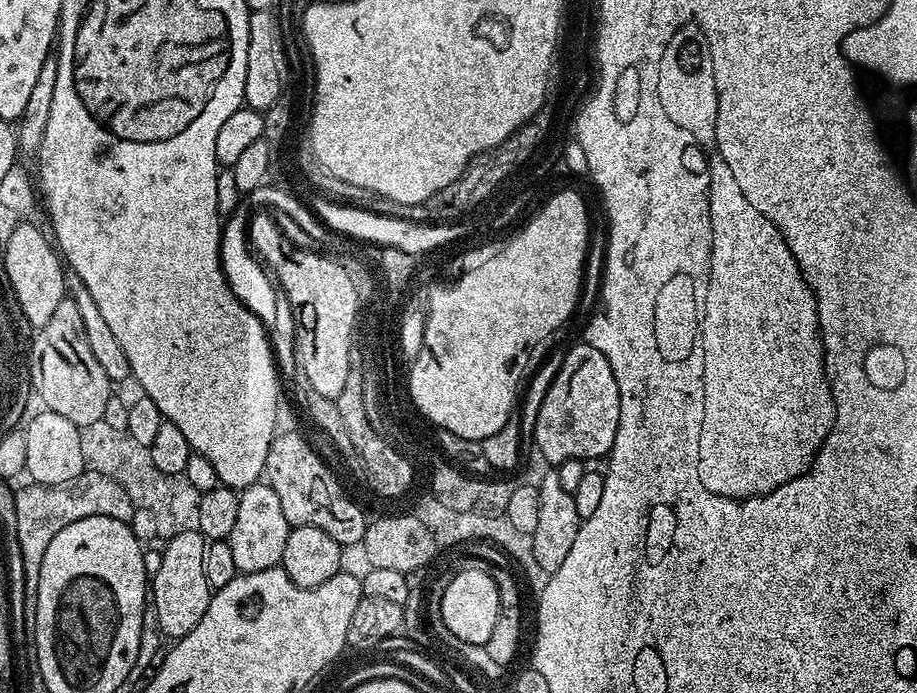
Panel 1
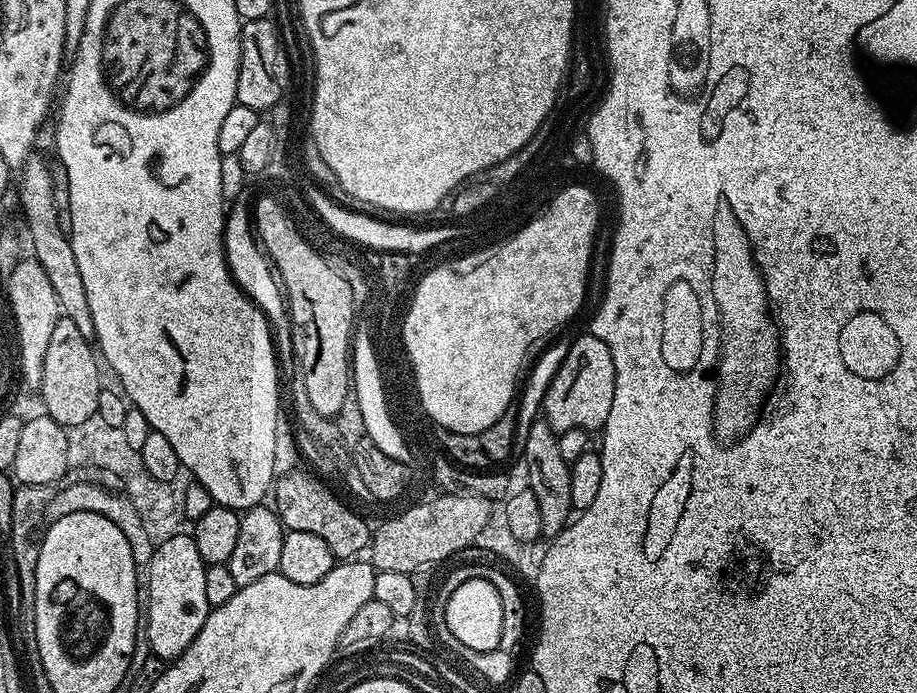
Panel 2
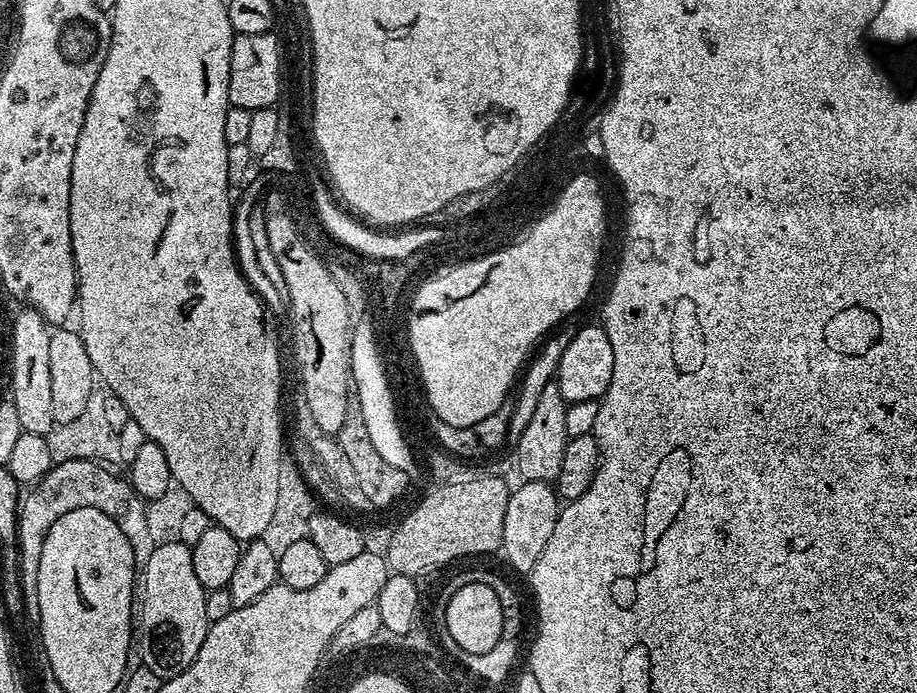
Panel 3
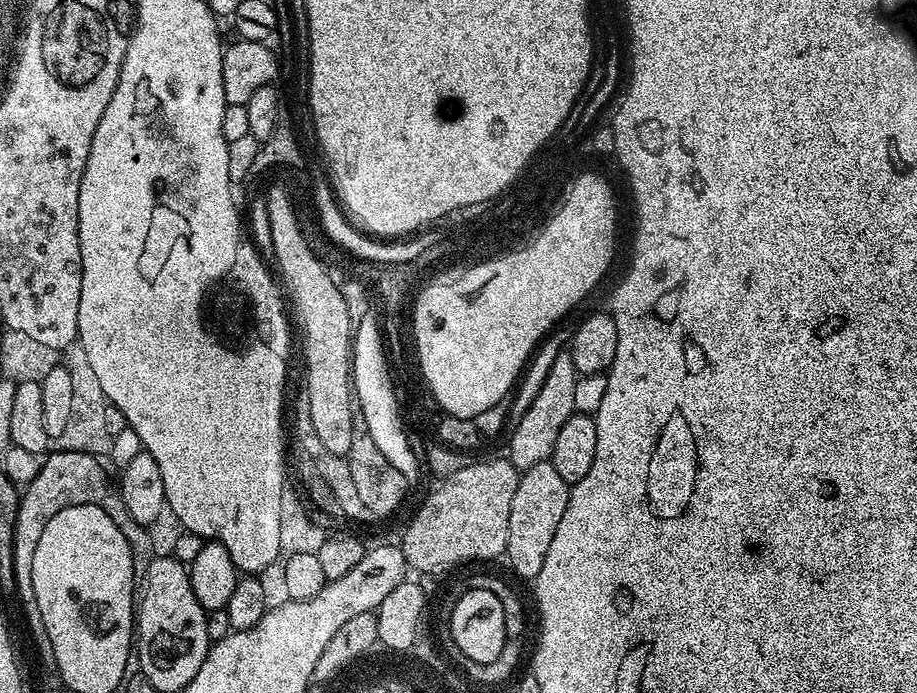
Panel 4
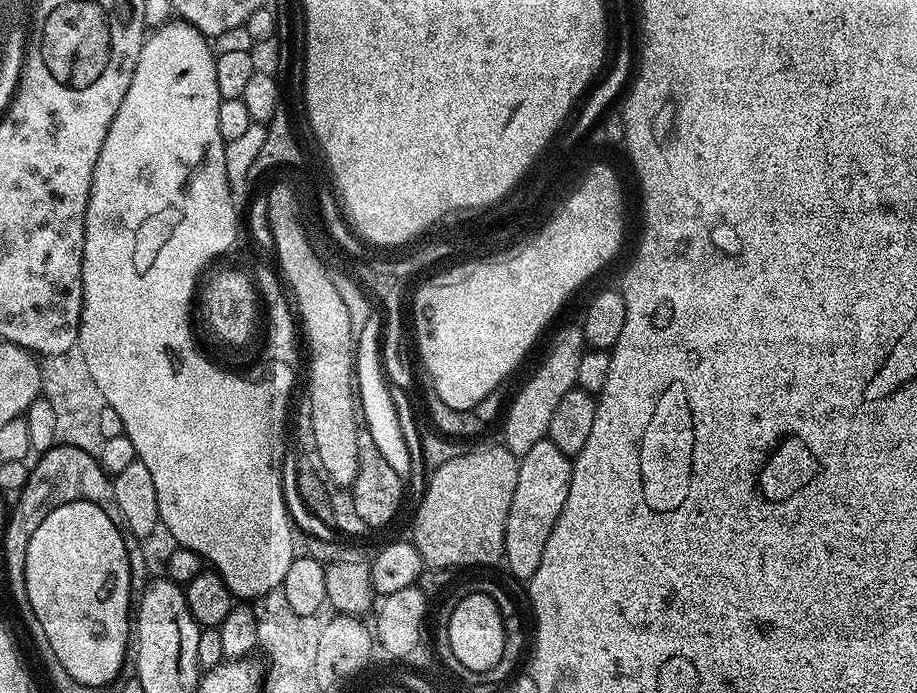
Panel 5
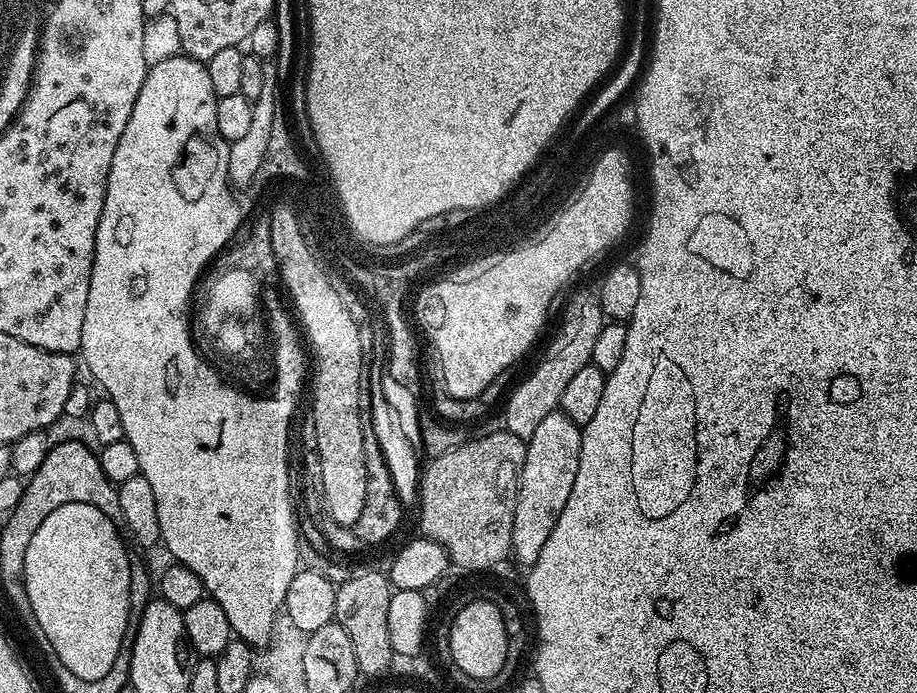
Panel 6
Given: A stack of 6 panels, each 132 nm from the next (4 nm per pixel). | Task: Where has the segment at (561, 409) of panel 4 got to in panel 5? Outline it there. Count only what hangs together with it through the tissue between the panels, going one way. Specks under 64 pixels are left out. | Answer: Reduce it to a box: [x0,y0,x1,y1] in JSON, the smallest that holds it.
[502,323,585,458]

